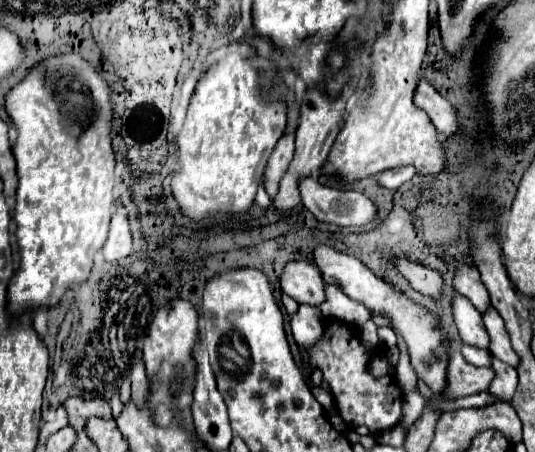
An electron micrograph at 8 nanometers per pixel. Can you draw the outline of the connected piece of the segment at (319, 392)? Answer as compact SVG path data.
M322 387L312 388L312 393L325 410L329 410L334 406L332 395Z

